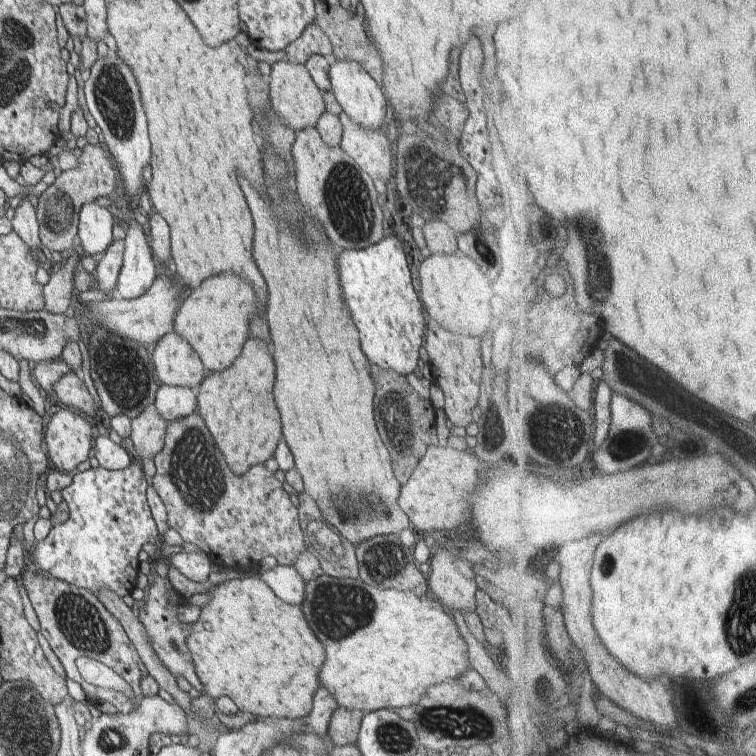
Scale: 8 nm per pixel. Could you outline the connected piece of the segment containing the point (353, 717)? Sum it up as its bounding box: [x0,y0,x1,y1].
[327,707,364,746]

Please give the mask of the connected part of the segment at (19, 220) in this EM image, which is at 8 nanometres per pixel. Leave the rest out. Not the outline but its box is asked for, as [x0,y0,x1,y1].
[11,196,41,251]

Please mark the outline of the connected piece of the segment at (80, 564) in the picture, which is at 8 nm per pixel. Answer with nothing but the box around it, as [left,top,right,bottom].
[24,459,162,598]

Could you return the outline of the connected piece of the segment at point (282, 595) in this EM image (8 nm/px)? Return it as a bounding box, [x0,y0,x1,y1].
[260,565,306,606]

